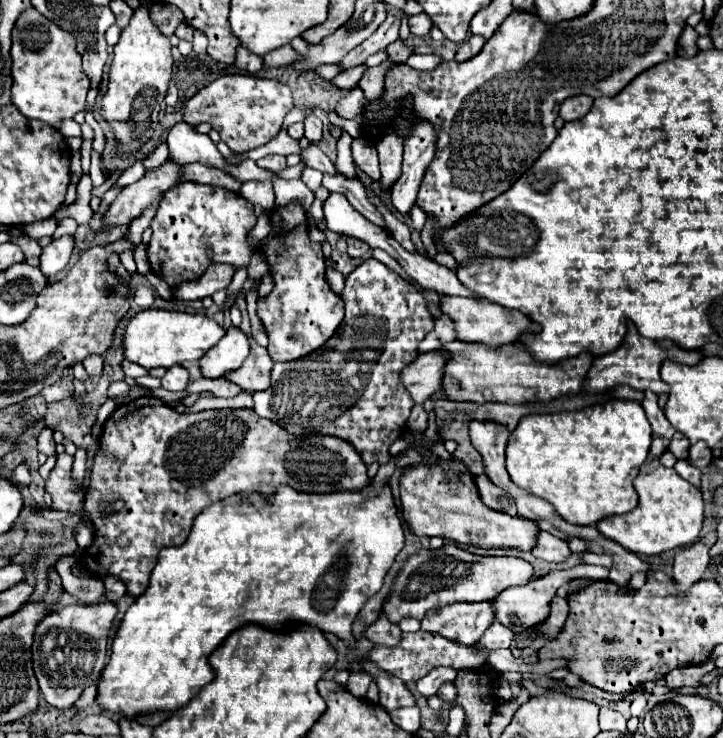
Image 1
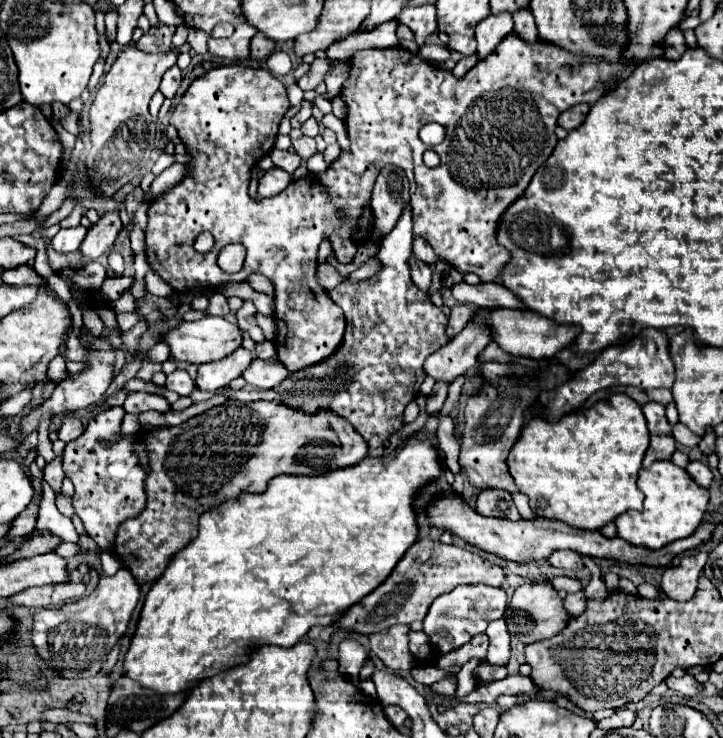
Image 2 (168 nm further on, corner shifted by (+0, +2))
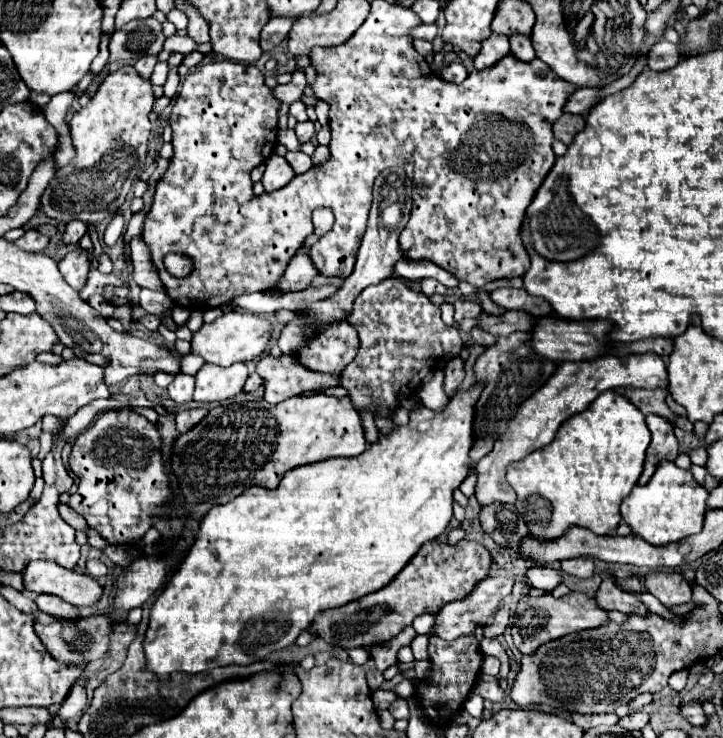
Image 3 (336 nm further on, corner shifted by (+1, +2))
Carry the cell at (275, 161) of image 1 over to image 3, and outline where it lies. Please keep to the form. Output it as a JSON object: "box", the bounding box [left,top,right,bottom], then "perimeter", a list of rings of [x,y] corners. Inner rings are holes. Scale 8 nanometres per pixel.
{"box":[285,151,313,175],"perimeter":[[[289,151],[289,153],[285,155],[285,159],[287,159],[296,175],[305,173],[313,166],[310,156],[301,153],[301,151],[297,151],[297,153],[291,153],[291,151]]]}

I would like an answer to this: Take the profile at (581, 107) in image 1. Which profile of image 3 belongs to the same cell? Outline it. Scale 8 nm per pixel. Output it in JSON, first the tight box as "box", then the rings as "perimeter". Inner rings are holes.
{"box":[553,115,585,145],"perimeter":[[[563,115],[559,121],[555,121],[553,133],[555,133],[555,137],[557,137],[559,141],[563,141],[565,145],[571,145],[571,143],[573,143],[573,137],[575,137],[579,131],[583,131],[583,127],[585,127],[585,119],[583,119],[581,115],[575,115],[575,117]]]}

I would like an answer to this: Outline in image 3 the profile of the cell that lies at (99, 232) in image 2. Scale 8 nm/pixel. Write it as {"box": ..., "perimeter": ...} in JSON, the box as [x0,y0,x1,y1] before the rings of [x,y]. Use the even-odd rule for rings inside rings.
{"box":[59,249,89,291],"perimeter":[[[83,249],[67,253],[65,259],[59,261],[59,271],[75,291],[81,291],[87,283],[87,273],[89,273],[87,253]]]}

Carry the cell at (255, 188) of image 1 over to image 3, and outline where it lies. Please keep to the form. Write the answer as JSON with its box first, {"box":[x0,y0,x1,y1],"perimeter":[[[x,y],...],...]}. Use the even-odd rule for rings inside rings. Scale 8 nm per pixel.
{"box":[261,155,295,191],"perimeter":[[[271,155],[265,161],[265,165],[267,165],[267,169],[261,179],[265,185],[265,191],[277,191],[277,189],[285,187],[295,177],[295,171],[287,163],[287,159],[281,155]]]}

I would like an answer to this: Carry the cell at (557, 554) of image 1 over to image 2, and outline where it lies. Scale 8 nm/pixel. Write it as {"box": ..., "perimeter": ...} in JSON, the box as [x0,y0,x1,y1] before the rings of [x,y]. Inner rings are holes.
{"box":[548,549,584,569],"perimeter":[[[558,549],[548,557],[548,563],[554,567],[562,567],[562,569],[580,569],[584,563],[580,559],[580,555],[576,551],[570,549]]]}

